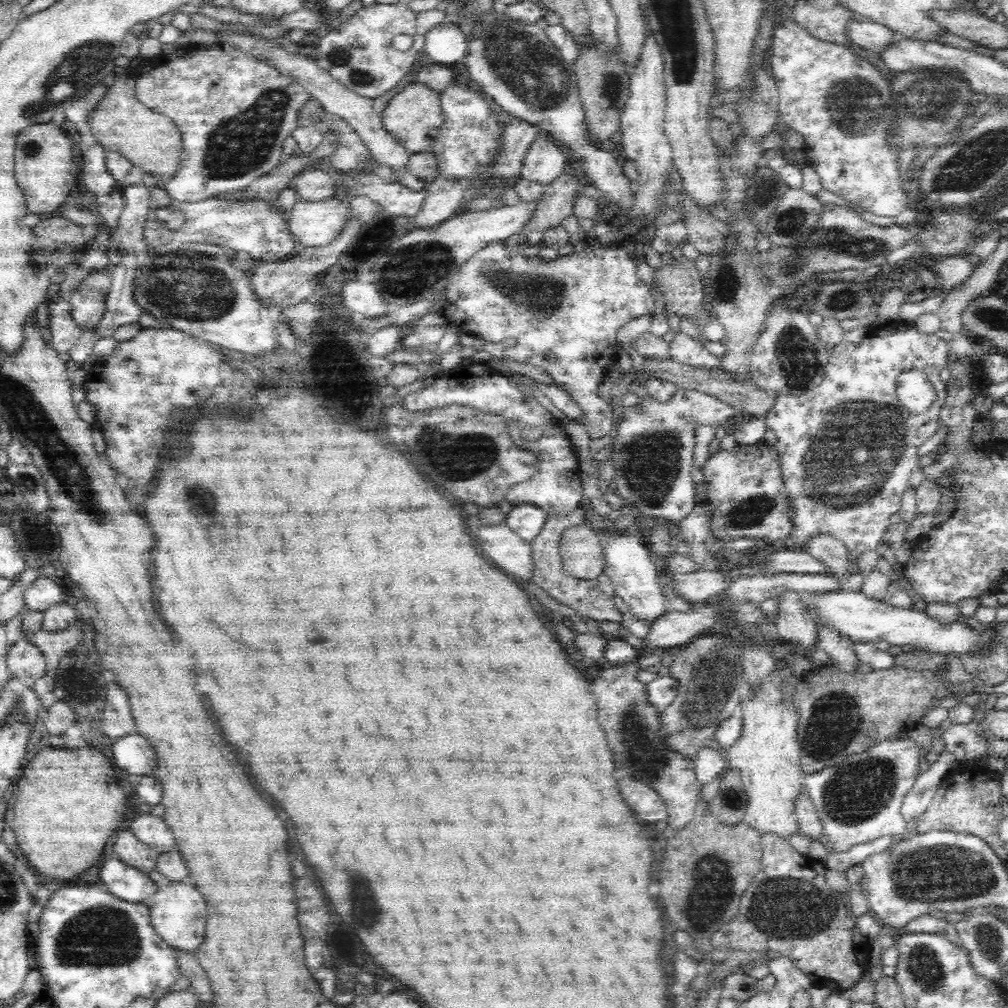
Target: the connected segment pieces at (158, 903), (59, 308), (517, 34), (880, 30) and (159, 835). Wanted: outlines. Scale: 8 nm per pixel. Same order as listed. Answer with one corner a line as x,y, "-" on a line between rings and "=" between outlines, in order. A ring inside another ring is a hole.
189,880
165,882
159,885
159,889
153,894
154,902
149,906
151,924
157,935
173,949
184,952
195,952
204,938
206,902
194,886
=
57,300
49,308
49,325
46,332
51,345
62,355
67,355
78,342
81,335
80,327
74,324
70,315
67,300
=
494,13
483,16
470,33
473,37
467,44
465,63
471,79
480,86
482,94
502,114
514,116
529,122
531,125
537,125
550,140
563,147
564,151
573,158
573,161
579,163
586,174
587,183
594,185
600,191
602,201
612,200
622,210
630,208
634,198
630,192
631,183
624,175
622,166
618,164
618,158
612,156
612,153
605,152
591,139
585,121
583,104
579,97
579,88
578,85
576,86
576,77
574,73
564,74
560,50
554,46
554,43
550,42
545,30
534,25
522,26
522,24
515,23
512,19
504,16
504,13
=
858,18
844,24
844,33
856,46
874,50
874,52
888,46
890,40
900,37
882,24
=
151,814
138,816
130,821
129,831
136,836
138,841
159,853
168,852
170,848
174,848
176,845
172,831
163,817

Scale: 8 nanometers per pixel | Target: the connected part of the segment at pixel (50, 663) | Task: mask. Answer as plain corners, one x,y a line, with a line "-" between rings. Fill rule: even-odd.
77,621
64,632
52,633
42,629
36,633
22,633
22,638
40,651
46,660
44,675
33,686
40,701
44,700
46,692
50,692
54,688
53,681
60,662
71,649
76,649
78,642
82,640
82,634
82,626

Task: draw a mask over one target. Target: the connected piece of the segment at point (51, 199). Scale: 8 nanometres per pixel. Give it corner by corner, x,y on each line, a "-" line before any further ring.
52,121
26,126
18,134
15,142
16,156
14,156
16,180
26,196
30,212
44,216
45,213
52,214
56,208
63,206
64,198
76,184
76,176
80,172
78,166
74,164
78,160
77,154
72,154
74,150
72,146
74,145
70,142
68,134
64,134
64,130

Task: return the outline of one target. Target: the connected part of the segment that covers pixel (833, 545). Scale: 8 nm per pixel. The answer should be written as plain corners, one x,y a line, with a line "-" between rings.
816,535
809,540
807,550
828,569
828,574
844,580
850,576
849,552
840,540
830,535

